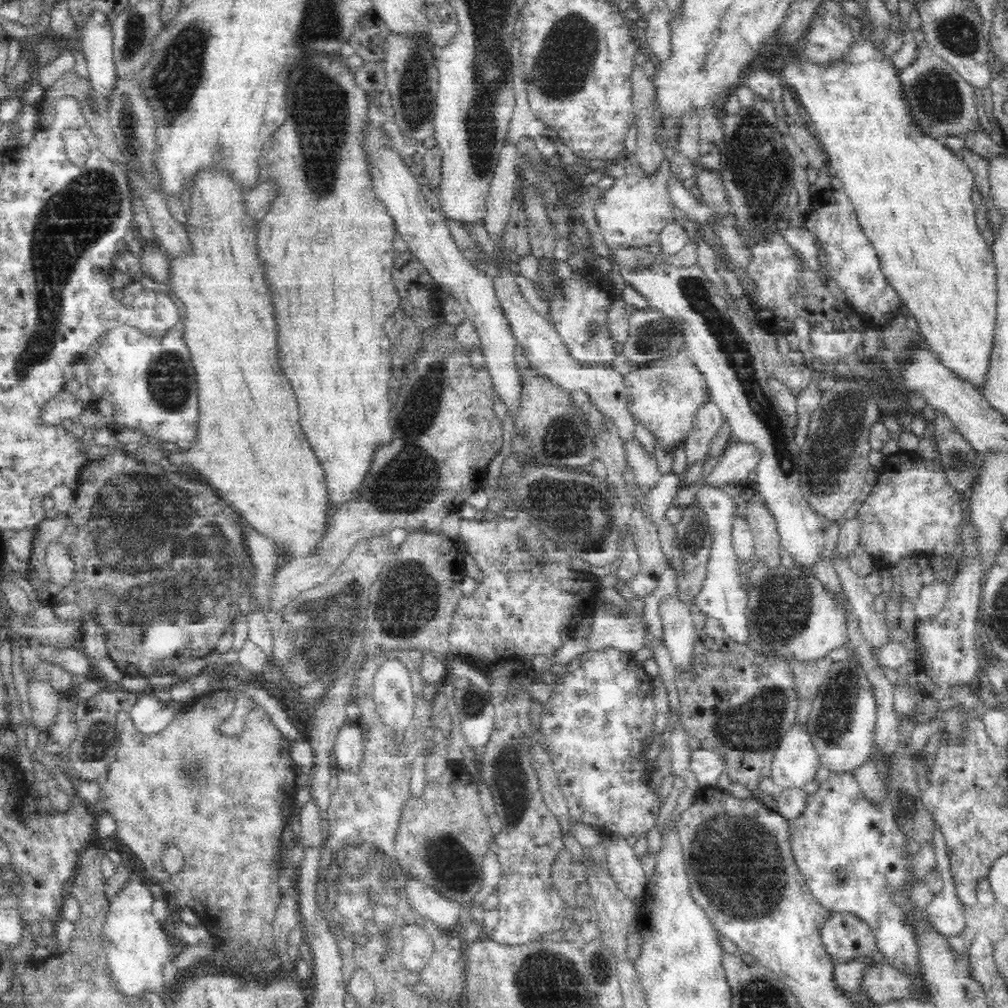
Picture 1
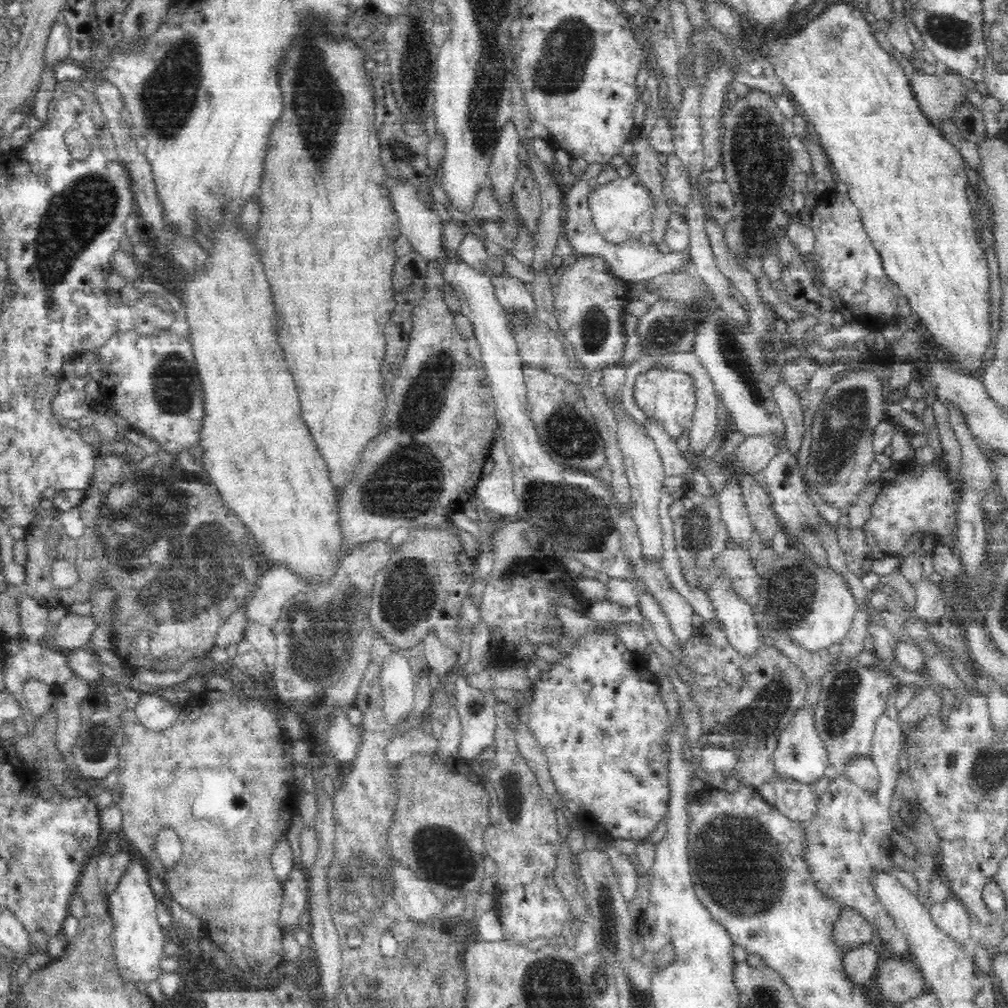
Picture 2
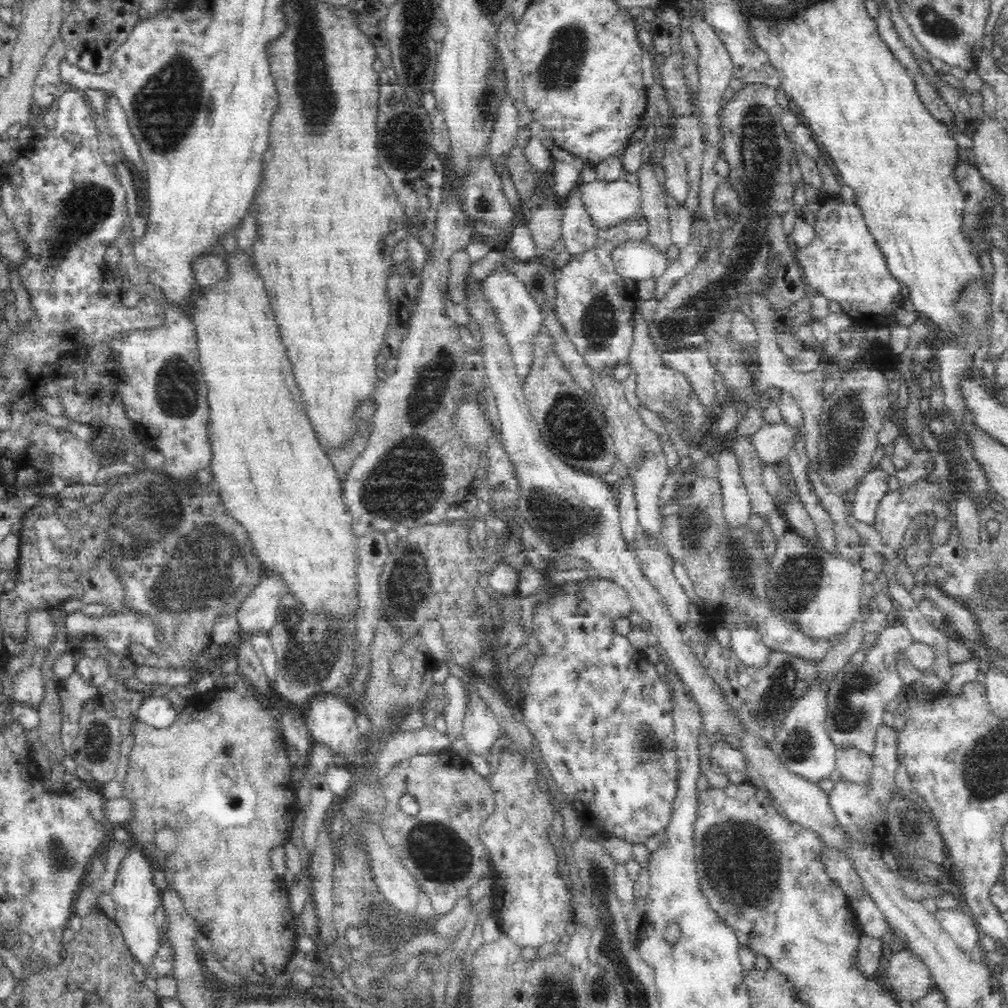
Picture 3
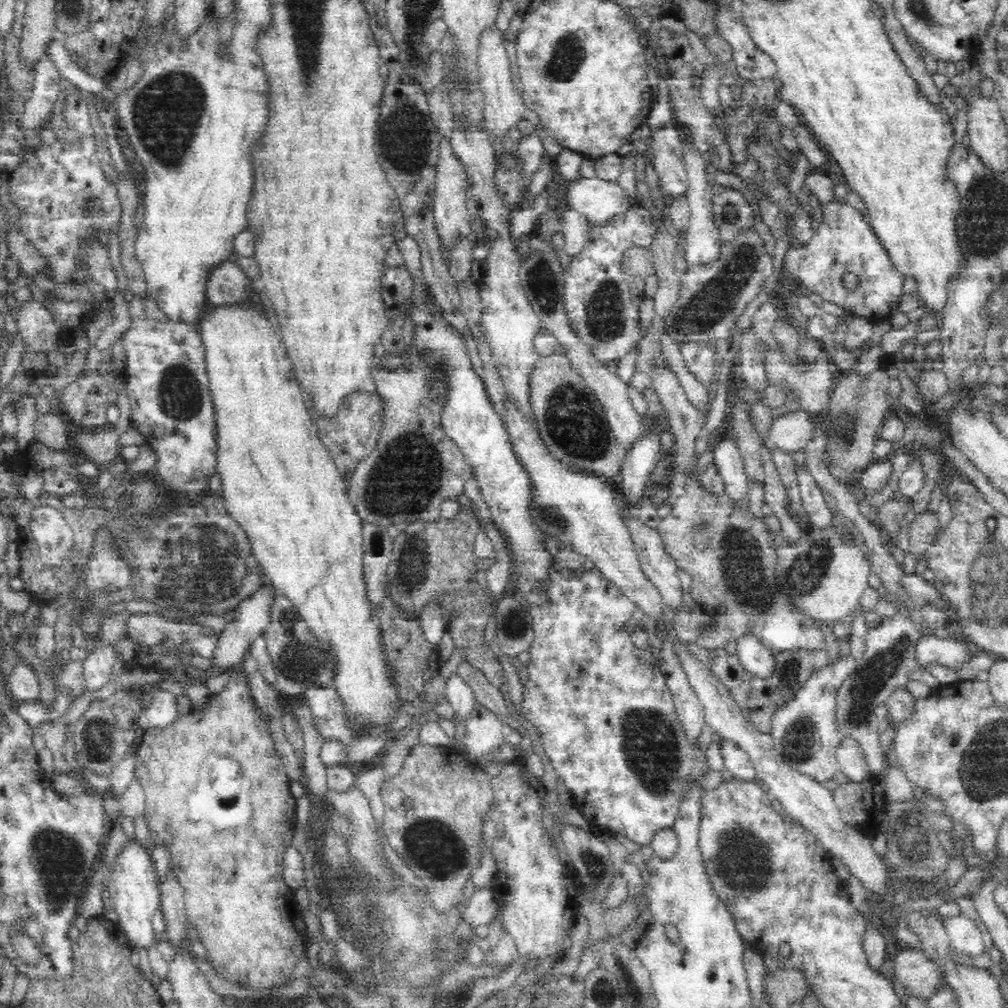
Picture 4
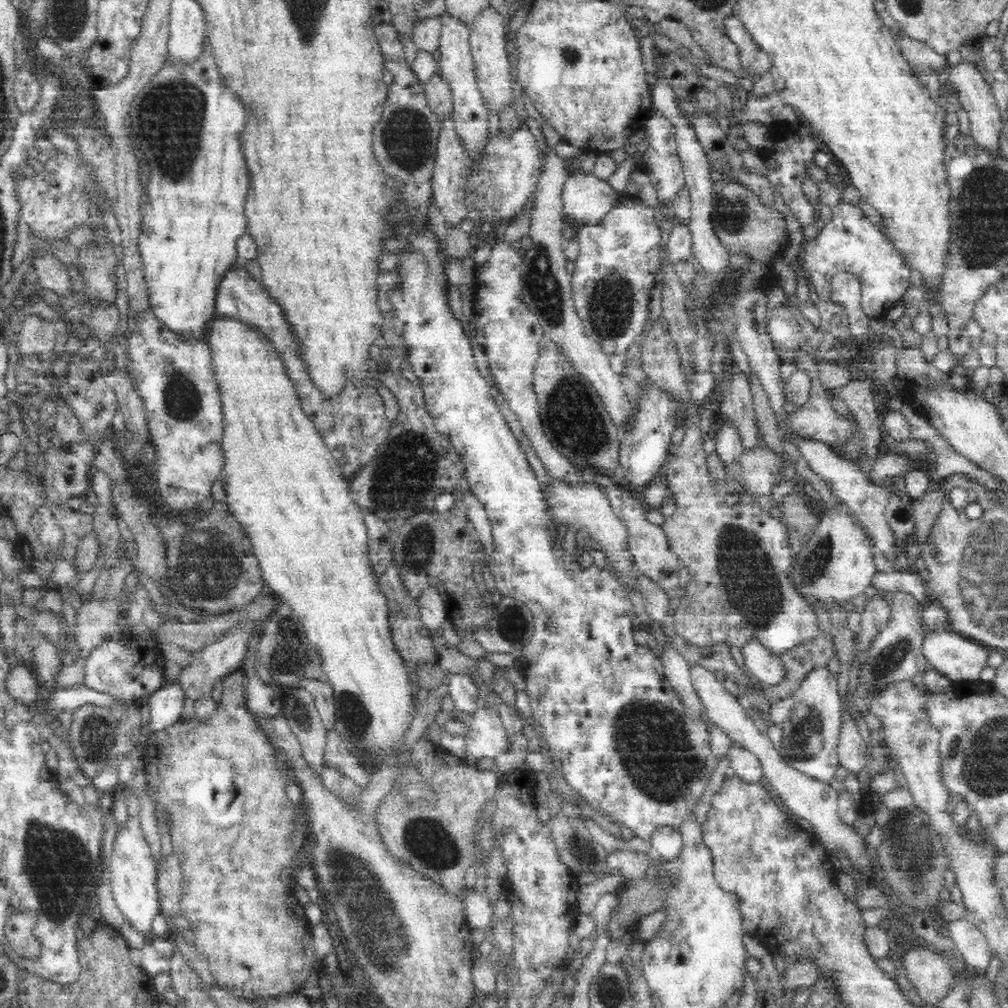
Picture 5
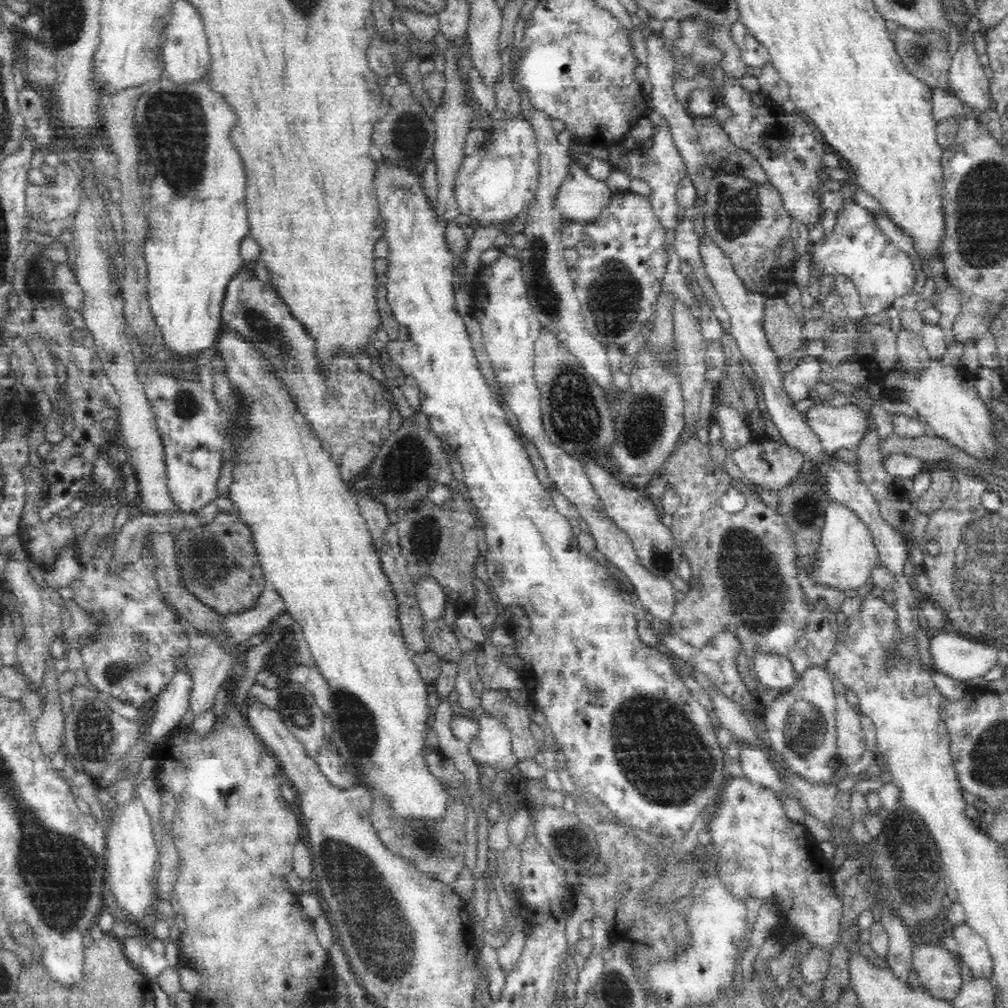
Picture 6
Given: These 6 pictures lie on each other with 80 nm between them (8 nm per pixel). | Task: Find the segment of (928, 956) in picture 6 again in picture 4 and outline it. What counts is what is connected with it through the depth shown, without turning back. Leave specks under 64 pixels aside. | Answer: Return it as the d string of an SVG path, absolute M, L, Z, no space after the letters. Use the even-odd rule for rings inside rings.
M909 947L909 949L898 950L892 958L892 964L894 964L892 978L896 978L902 984L906 996L926 998L939 986L934 964L917 949Z

